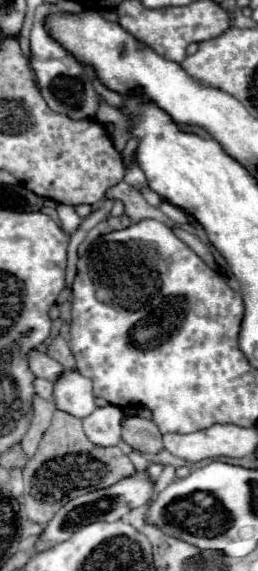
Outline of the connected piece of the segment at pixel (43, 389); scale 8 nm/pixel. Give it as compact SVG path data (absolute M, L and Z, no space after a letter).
M35 379L35 393L47 401L53 399L53 383L47 379Z

